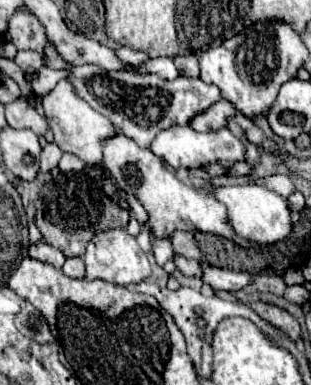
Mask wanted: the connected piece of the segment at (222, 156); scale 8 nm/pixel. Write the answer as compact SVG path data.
M172 126L168 130L162 130L154 138L150 150L158 158L162 158L166 164L170 164L172 168L180 168L180 166L184 166L184 168L200 168L202 164L212 162L212 160L218 160L218 162L230 166L236 160L244 160L246 158L242 142L236 136L232 136L232 132L228 128L218 130L218 132L202 134L202 132L194 132L190 126Z

